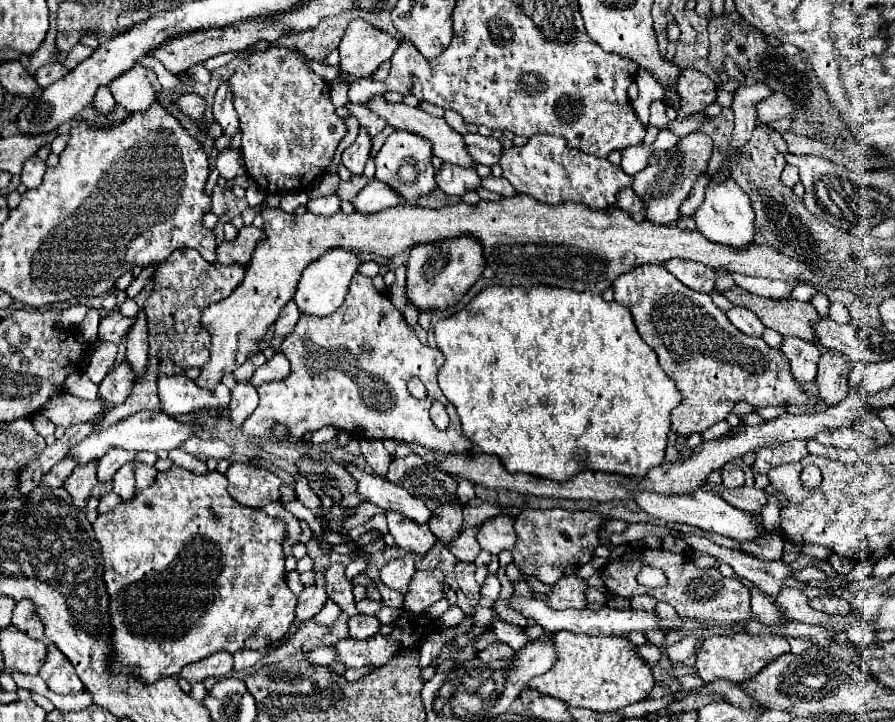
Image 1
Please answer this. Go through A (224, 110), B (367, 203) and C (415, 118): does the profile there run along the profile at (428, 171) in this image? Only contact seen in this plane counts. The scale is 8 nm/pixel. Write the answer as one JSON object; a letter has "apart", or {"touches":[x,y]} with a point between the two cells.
{"A":"apart","B":{"touches":[391,188]},"C":{"touches":[419,136]}}

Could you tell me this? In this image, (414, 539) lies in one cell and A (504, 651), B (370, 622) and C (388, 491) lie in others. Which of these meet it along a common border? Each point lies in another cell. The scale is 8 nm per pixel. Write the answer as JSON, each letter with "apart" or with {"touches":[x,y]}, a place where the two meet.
{"A":"apart","B":"apart","C":{"touches":[405,516]}}

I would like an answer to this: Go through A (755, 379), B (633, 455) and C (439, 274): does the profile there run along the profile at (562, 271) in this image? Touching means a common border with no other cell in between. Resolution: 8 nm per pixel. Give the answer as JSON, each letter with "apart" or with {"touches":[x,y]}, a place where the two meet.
{"A":{"touches":[634,268]},"B":{"touches":[569,288]},"C":{"touches":[455,237]}}

